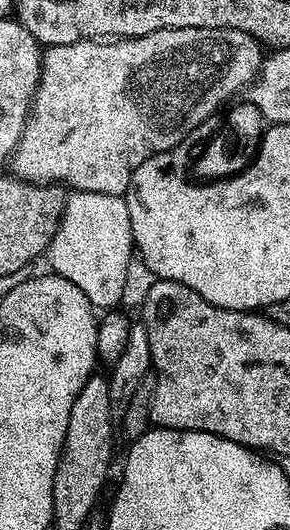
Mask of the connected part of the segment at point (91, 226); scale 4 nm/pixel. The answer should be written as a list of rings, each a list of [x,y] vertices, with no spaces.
[[[82,190],[66,197],[64,214],[46,250],[45,261],[52,273],[75,284],[94,309],[111,310],[122,303],[127,265],[134,254],[127,200],[118,194]]]

